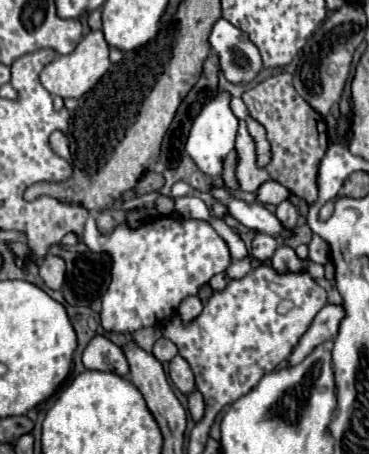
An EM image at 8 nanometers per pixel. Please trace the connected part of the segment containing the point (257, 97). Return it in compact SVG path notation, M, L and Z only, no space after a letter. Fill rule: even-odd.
M288 72L270 76L258 86L246 90L242 94L242 100L250 116L258 120L268 132L268 138L272 142L272 162L266 168L256 166L256 158L252 158L252 138L246 130L246 122L240 120L240 128L236 136L236 152L238 152L236 178L238 178L240 190L256 192L268 180L276 180L276 182L286 180L282 186L286 186L292 194L306 200L308 204L314 204L318 198L318 184L316 184L318 166L328 148L324 118L306 100L302 100L302 96L298 96L298 92L292 86L292 74ZM280 172L286 172L288 176L274 178L274 176L280 176Z

